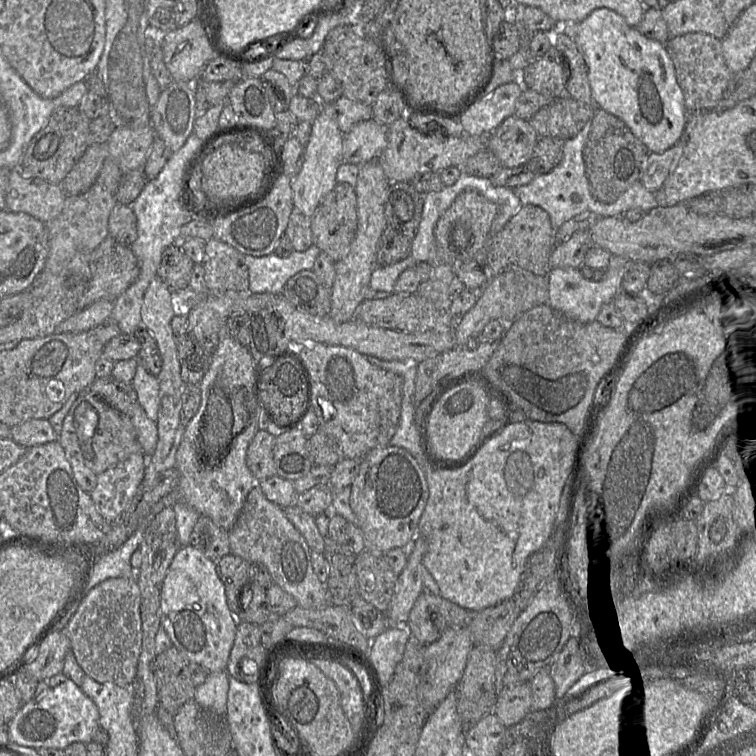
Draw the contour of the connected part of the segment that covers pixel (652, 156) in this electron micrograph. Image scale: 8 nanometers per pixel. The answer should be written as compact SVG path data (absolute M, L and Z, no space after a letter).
M686 133L674 146L662 153L649 153L646 169L640 180L651 193L659 191L682 156L686 143Z

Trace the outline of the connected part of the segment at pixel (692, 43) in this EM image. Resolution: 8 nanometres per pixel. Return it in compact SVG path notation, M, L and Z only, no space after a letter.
M690 32L671 37L665 46L674 63L687 112L713 110L721 100L733 75L724 61L721 40L703 32Z

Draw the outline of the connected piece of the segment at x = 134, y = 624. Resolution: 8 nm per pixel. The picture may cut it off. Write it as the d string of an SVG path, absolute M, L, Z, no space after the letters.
M136 572L135 577L119 577L119 578L110 578L107 579L96 586L94 586L89 593L84 596L80 597L82 599L77 611L69 620L67 626L65 627L66 635L70 640L70 649L75 655L75 658L78 664L81 666L82 670L86 675L94 679L99 683L114 683L120 687L130 687L135 676L136 676L136 668L138 663L138 658L140 656L141 646L142 646L142 624L141 624L141 617L140 617L140 589L138 583L136 581Z

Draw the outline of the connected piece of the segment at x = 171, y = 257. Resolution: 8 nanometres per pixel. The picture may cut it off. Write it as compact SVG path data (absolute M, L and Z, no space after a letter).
M178 243L168 246L161 258L157 276L171 292L188 288L193 261L181 250Z

